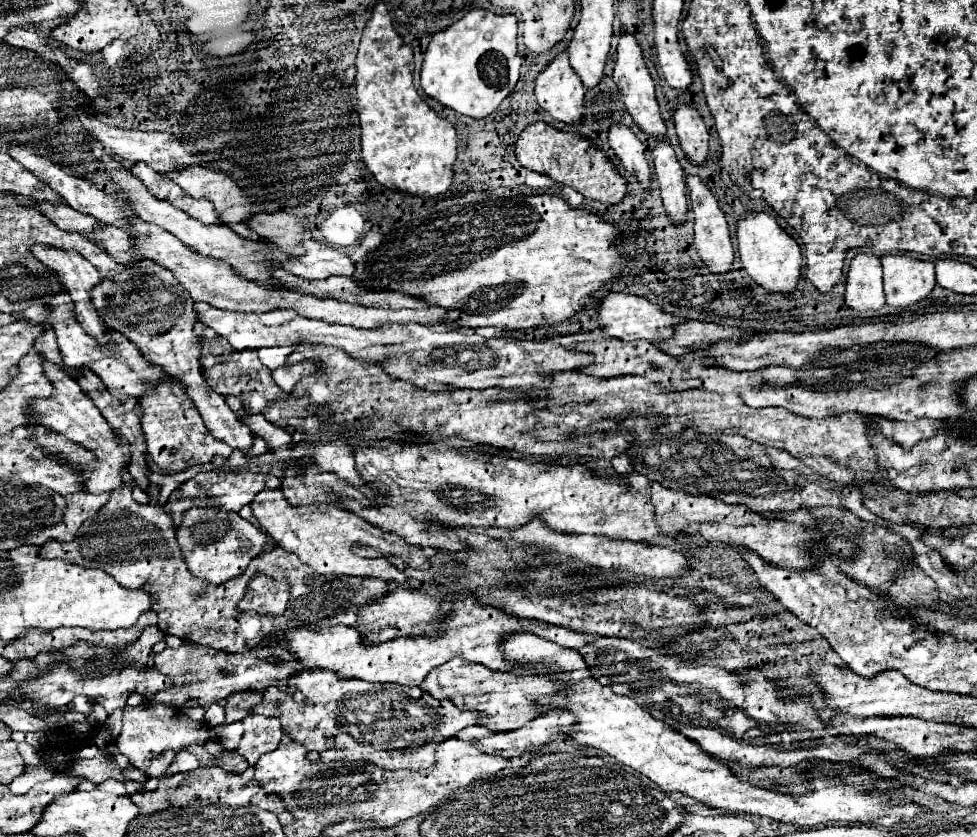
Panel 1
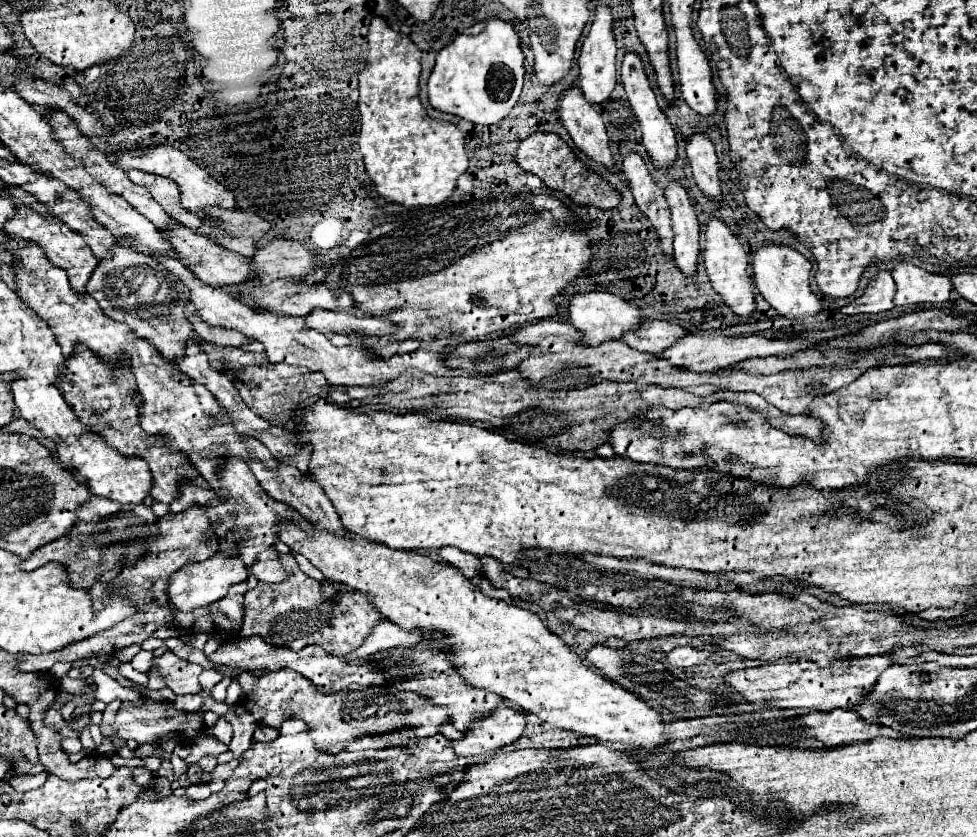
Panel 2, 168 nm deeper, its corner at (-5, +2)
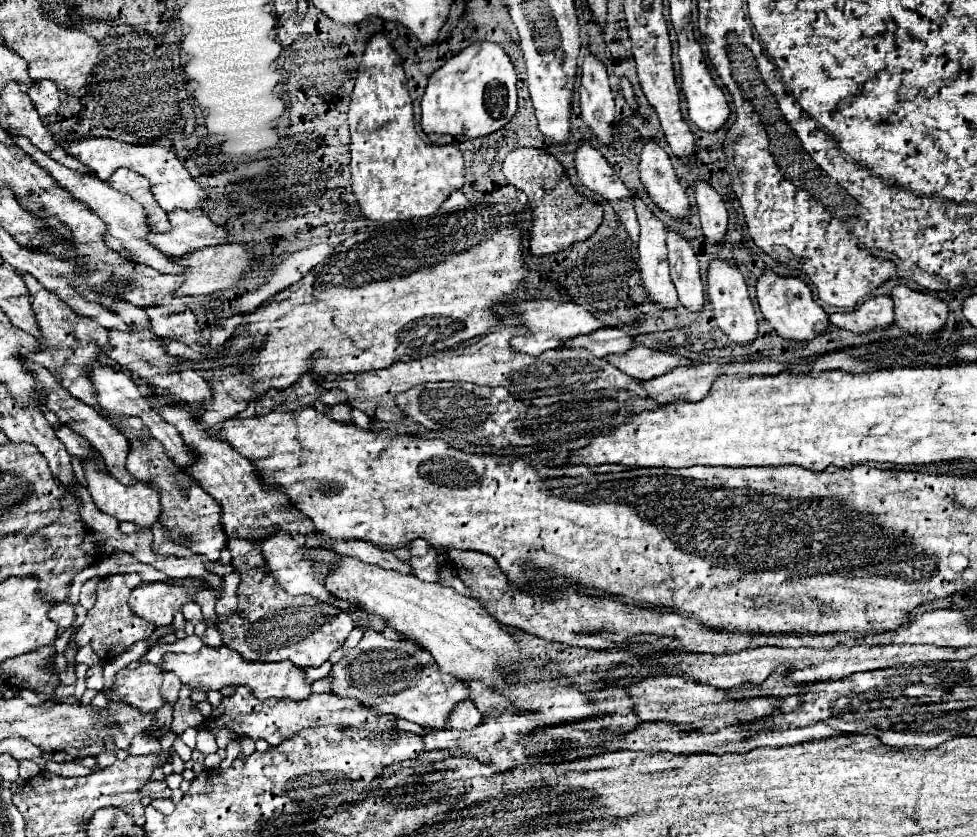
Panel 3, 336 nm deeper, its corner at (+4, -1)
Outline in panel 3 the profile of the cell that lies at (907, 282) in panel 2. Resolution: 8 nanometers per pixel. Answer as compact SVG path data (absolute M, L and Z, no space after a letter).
M898 284L892 290L892 300L894 320L910 334L920 334L920 338L932 340L946 324L948 306L932 294L916 292Z

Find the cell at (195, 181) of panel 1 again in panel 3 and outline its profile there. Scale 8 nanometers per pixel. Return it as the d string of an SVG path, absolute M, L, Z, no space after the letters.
M88 138L88 140L72 142L72 144L62 142L62 146L68 150L68 154L80 158L80 162L84 162L90 170L94 170L94 174L100 180L108 180L112 172L116 172L118 168L128 168L128 170L142 174L144 178L148 178L156 202L166 212L172 212L176 208L198 210L206 202L204 190L196 184L196 180L182 166L182 162L174 156L174 152L158 144L126 144L126 142L112 140L112 138Z

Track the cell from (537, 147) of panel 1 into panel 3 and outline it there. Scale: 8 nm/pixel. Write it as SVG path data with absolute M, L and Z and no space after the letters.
M516 148L502 162L502 172L510 184L526 192L532 206L534 226L530 236L530 250L534 254L552 254L560 252L574 242L590 238L596 228L602 224L602 204L588 200L572 186L566 168L542 148Z

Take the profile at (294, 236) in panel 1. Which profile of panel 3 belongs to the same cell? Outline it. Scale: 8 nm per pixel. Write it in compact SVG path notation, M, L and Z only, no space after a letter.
M174 210L168 214L168 218L172 224L170 232L148 236L148 242L168 256L182 258L192 250L228 242L228 228L218 226L202 212Z

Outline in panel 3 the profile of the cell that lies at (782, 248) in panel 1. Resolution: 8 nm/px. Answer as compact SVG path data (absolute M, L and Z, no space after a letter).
M764 270L756 280L756 300L762 316L782 338L810 340L830 326L828 314L814 302L808 284L798 276L780 276L772 270Z

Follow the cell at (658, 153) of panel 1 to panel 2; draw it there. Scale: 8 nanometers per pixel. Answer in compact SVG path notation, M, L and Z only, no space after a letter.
M671 183L665 191L665 199L671 211L671 225L675 233L675 265L683 271L683 275L693 277L699 265L699 221L697 213L687 197L687 189L679 183Z

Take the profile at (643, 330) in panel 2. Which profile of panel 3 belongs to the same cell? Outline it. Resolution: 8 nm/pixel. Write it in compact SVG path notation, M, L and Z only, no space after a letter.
M600 328L592 334L568 340L560 348L586 348L596 358L606 358L608 354L624 354L632 344L636 344L636 338L628 336L622 328Z

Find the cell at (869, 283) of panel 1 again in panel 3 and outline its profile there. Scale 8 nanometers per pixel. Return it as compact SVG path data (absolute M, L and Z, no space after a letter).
M876 296L860 304L854 312L830 314L830 322L838 328L860 334L860 332L868 332L868 330L892 324L894 322L892 310L894 306L892 306L890 296Z

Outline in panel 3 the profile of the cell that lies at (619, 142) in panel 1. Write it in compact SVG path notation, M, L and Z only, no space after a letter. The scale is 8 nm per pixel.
M632 194L634 198L634 208L638 214L638 222L640 222L640 238L638 238L638 268L640 268L640 276L642 276L642 284L650 296L650 300L660 302L664 308L674 308L678 306L678 296L676 296L676 288L670 280L668 274L668 258L666 258L666 226L654 216L654 212L644 204L644 200L638 194Z

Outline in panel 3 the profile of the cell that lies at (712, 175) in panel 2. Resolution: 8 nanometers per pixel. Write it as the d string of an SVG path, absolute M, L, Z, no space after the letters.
M696 180L694 198L696 198L696 208L700 214L704 236L710 242L722 242L728 228L728 212L724 208L720 194L706 180Z

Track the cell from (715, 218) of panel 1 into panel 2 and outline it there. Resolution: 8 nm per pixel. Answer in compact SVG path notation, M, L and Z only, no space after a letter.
M709 219L705 231L705 251L703 251L703 265L707 269L709 281L713 289L721 295L723 303L741 319L749 319L755 311L755 295L753 295L753 279L749 273L747 253L743 251L737 237L729 231L729 227L721 219Z

